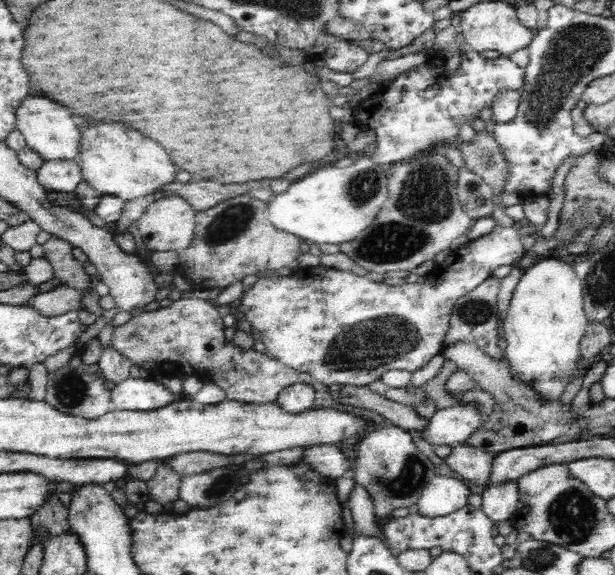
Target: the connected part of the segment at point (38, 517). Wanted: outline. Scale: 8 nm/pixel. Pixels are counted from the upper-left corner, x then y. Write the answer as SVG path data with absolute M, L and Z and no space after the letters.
M57 493L46 495L46 500L30 516L34 528L46 528L50 536L59 536L70 530L67 507L63 506Z

